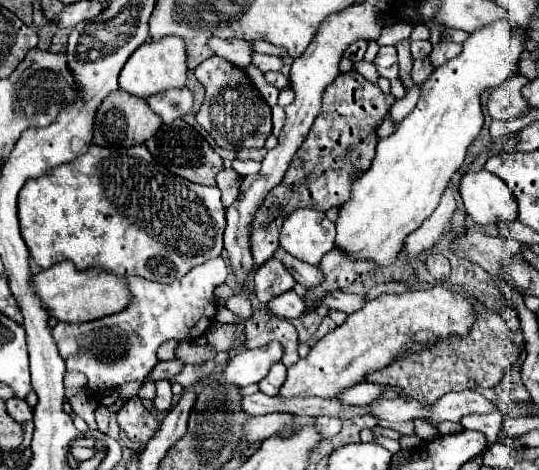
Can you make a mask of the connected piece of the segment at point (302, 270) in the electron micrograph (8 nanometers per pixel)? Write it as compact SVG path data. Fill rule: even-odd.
M276 251L276 257L280 257L280 261L284 263L284 267L290 271L290 275L294 277L296 283L304 285L304 287L316 287L320 281L322 281L322 273L316 265L310 265L310 263L304 263L304 261L298 261L296 257L292 257L290 253L284 253L282 251Z

